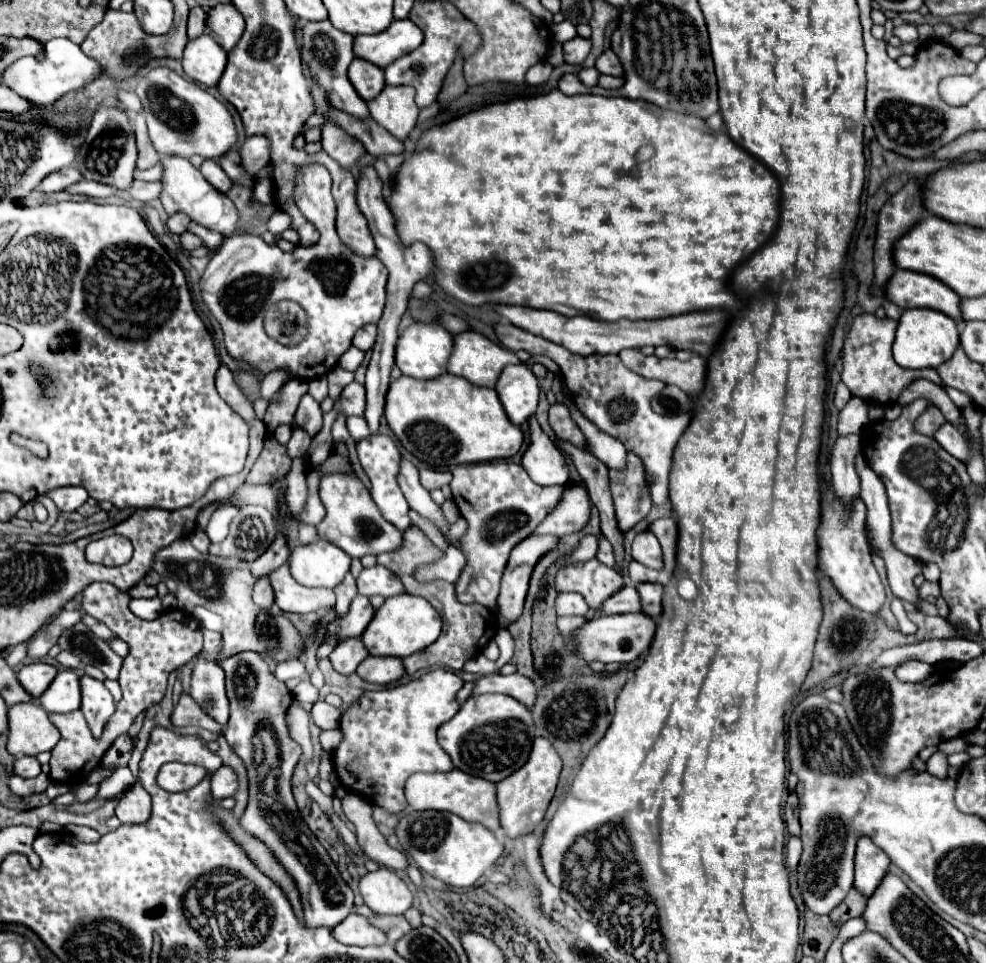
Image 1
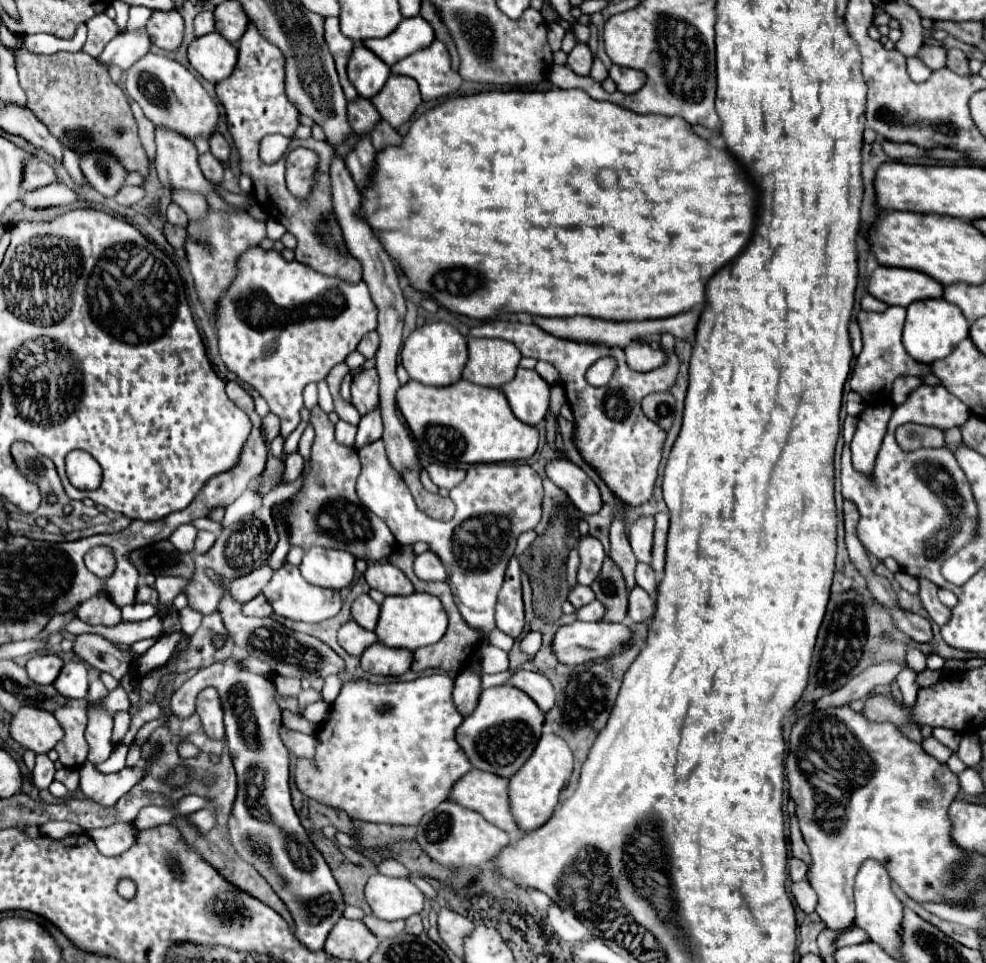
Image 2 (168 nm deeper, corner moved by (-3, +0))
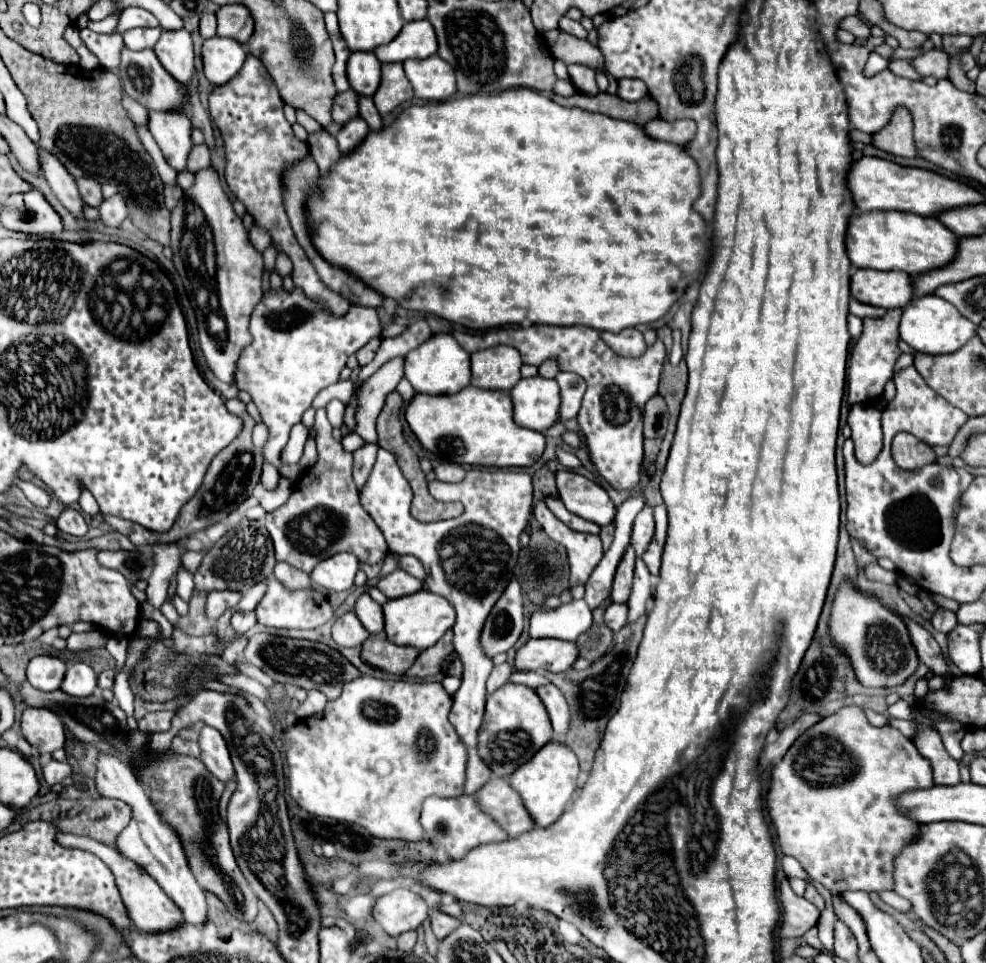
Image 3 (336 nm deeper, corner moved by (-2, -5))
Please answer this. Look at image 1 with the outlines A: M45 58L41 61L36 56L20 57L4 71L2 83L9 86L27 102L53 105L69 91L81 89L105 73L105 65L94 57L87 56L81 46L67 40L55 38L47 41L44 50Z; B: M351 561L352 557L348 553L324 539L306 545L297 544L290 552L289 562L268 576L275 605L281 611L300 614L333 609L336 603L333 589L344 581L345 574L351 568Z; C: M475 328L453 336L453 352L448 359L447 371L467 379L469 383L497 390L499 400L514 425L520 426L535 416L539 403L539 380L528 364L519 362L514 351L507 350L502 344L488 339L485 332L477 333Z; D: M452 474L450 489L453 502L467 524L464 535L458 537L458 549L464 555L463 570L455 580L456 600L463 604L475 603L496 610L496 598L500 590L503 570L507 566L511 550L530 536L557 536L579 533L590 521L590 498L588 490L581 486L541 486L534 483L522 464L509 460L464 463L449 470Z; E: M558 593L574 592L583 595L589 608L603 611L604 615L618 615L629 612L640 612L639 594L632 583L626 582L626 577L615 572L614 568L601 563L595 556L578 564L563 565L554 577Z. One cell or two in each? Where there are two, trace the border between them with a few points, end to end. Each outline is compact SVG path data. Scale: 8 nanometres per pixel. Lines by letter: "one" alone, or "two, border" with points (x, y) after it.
A: one
B: two, border (288, 562), (290, 574), (300, 584), (312, 587), (326, 587), (332, 590)
C: two, border (518, 362), (509, 364), (500, 373), (494, 387)
D: two, border (566, 486), (561, 493), (561, 498), (530, 535)
E: two, border (626, 582), (608, 596), (600, 604), (600, 607)

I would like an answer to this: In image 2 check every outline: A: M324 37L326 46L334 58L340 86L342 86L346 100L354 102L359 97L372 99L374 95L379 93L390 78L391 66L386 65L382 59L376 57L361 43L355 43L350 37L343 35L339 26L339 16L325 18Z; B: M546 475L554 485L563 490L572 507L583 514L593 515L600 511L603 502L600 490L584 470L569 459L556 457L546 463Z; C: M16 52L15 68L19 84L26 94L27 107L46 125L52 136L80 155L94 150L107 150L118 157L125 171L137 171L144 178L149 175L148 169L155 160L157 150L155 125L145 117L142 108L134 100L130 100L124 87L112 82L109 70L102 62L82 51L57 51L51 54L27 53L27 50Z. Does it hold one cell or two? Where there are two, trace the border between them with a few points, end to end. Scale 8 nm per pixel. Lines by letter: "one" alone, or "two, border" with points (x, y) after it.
A: two, border (356, 43), (347, 60), (346, 73), (349, 82), (359, 96)
B: one
C: two, border (130, 100), (130, 111), (137, 126), (138, 139), (145, 157), (151, 162)

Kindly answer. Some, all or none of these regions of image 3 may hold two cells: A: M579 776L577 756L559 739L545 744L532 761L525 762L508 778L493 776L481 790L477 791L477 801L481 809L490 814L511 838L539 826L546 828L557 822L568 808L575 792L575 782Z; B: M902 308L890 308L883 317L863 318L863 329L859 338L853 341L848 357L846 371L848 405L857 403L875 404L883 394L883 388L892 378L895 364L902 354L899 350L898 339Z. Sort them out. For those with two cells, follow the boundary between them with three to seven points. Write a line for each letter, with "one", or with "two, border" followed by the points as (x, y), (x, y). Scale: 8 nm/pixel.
A: two, border (507, 778), (506, 780), (520, 796), (522, 804), (536, 824)
B: one

